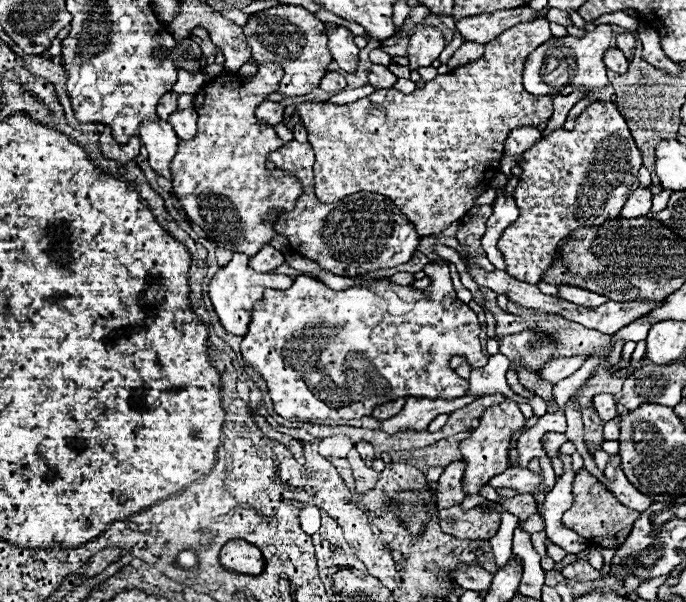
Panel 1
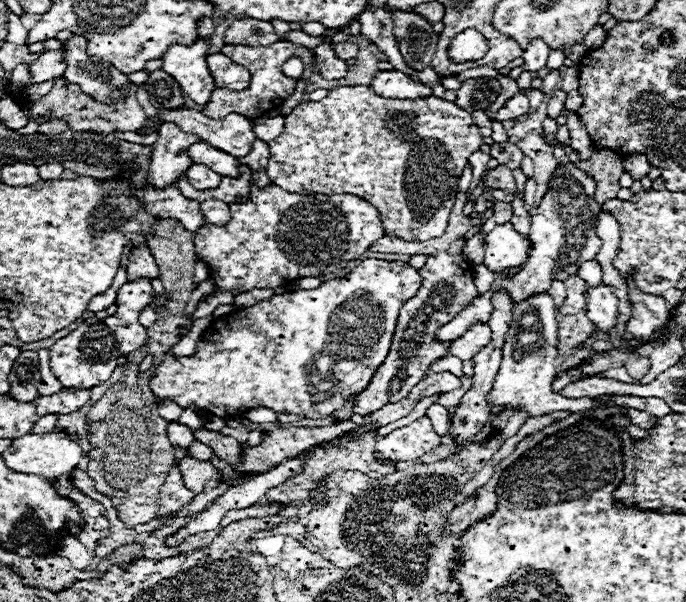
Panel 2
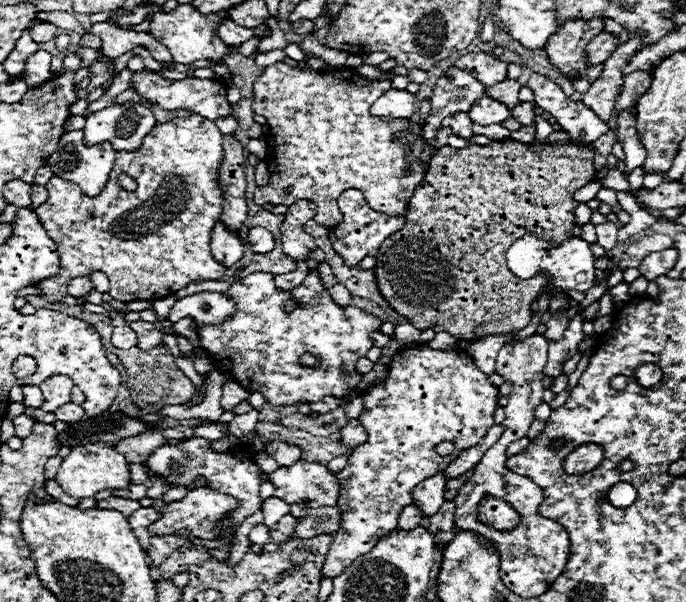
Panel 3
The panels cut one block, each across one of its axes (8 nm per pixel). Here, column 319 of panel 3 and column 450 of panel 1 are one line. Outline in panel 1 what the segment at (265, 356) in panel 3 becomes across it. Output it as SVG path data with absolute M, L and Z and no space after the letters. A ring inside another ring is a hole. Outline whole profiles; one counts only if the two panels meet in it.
M434 266L430 280L432 284L424 290L378 280L370 286L334 292L316 278L298 276L288 290L264 290L264 298L256 302L252 326L240 348L246 366L256 370L266 382L274 412L290 422L360 420L362 416L372 416L376 406L396 398L462 398L470 384L450 368L450 358L458 354L468 356L474 368L488 362L478 342L480 322L476 314L458 300L450 272L446 278L446 266Z

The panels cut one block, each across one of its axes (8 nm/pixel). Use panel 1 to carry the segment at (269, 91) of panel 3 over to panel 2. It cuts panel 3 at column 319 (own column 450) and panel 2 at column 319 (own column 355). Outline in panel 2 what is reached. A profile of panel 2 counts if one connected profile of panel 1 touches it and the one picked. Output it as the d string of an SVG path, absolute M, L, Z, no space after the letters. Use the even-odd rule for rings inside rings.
M338 86L320 102L302 102L288 116L278 138L270 140L268 178L282 190L296 194L354 194L380 210L388 236L430 240L446 232L448 216L458 194L458 178L468 156L482 146L472 114L434 94L414 100L382 98L370 86Z

